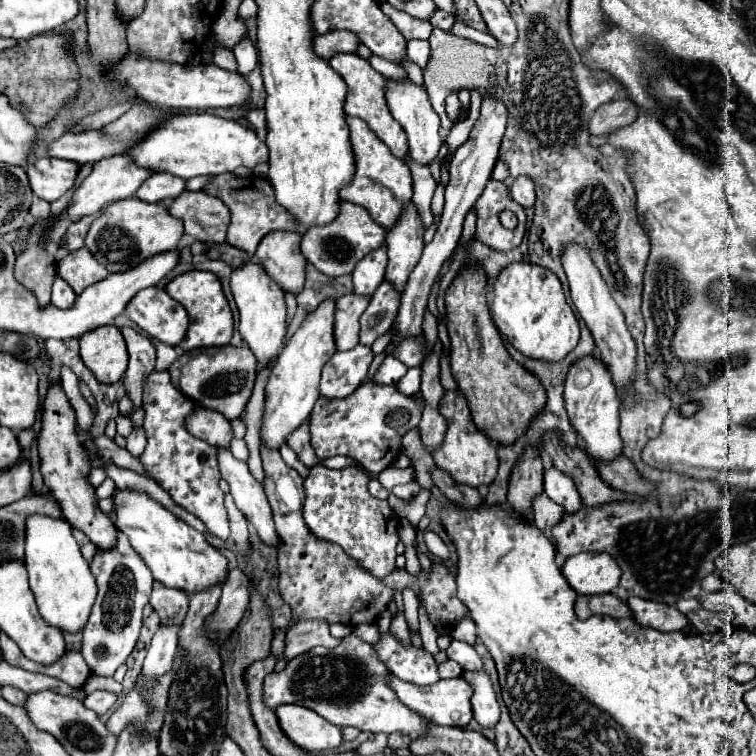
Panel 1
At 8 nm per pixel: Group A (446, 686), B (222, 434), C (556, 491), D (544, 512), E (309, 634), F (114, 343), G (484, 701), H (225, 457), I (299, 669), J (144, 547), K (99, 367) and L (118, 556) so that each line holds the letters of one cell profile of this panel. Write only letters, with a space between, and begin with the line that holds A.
A
B
C
D
E
F K
G
H
I
J
L

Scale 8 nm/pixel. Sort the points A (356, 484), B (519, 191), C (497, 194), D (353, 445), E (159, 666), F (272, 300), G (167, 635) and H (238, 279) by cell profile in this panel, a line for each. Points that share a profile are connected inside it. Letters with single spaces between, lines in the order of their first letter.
A
B
C
D
E G
F H

